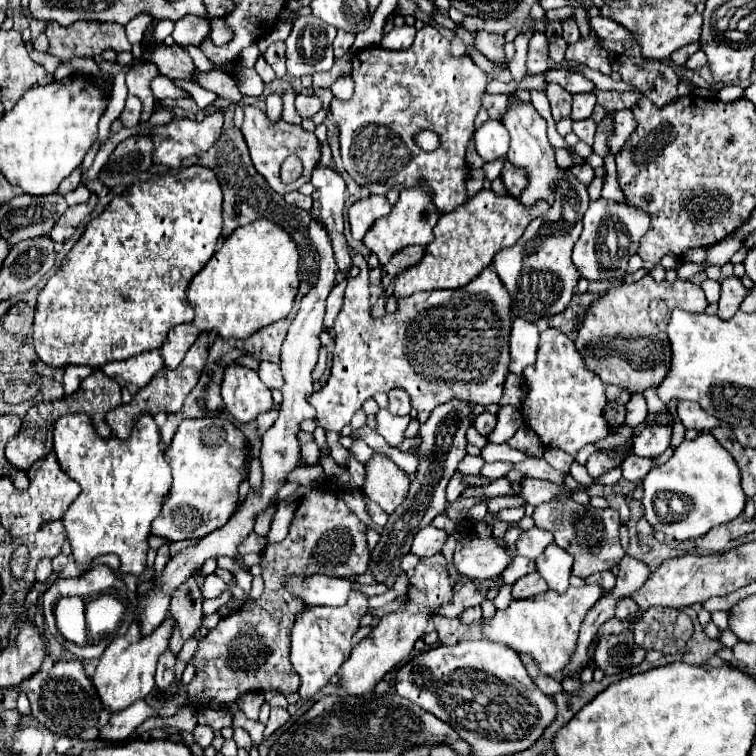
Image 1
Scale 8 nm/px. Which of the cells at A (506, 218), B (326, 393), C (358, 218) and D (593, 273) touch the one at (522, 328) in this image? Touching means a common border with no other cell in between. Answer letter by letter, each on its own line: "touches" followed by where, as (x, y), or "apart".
A: apart
B: touches (509, 343)
C: apart
D: apart

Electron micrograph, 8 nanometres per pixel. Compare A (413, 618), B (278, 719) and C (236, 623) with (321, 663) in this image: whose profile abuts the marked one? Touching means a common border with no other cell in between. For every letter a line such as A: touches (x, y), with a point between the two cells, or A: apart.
A: touches (345, 660)
B: apart
C: touches (289, 651)

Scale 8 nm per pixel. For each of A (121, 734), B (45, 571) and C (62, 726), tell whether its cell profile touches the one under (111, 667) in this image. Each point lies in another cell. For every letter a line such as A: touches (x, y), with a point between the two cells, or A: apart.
A: touches (128, 705)
B: apart
C: touches (96, 691)

